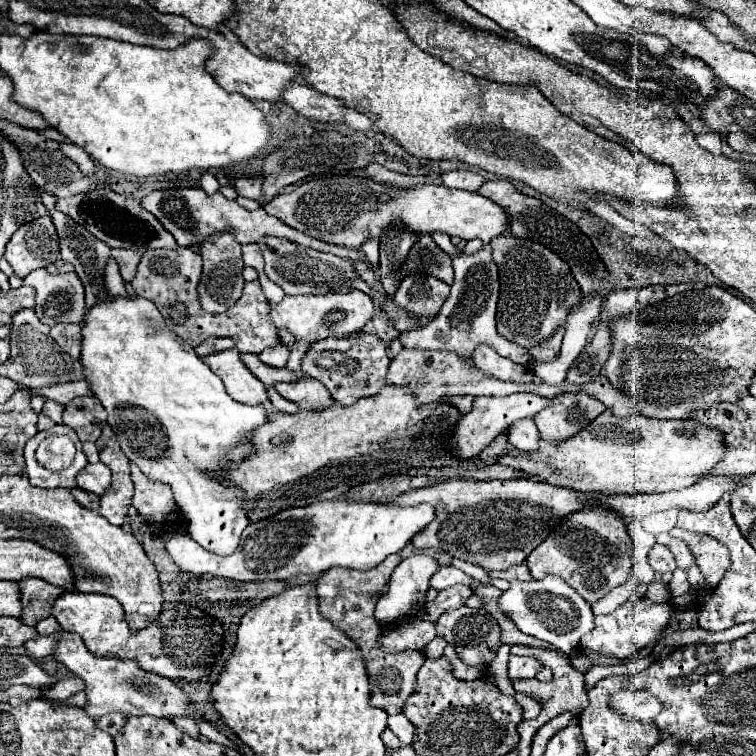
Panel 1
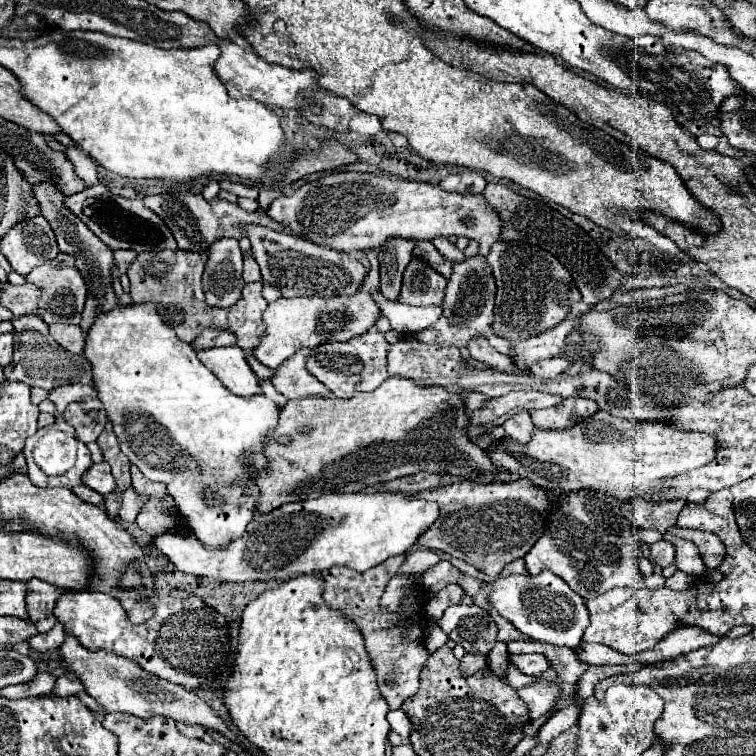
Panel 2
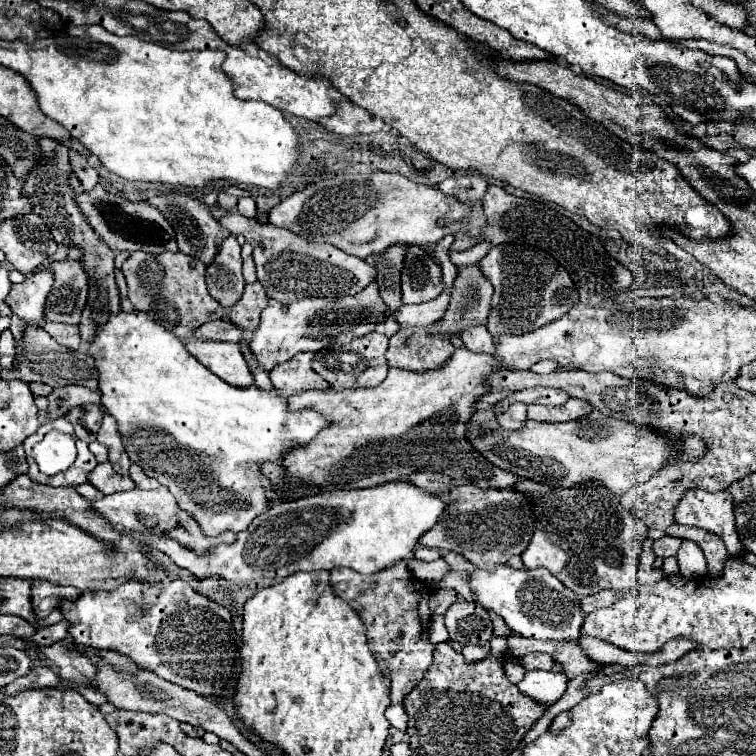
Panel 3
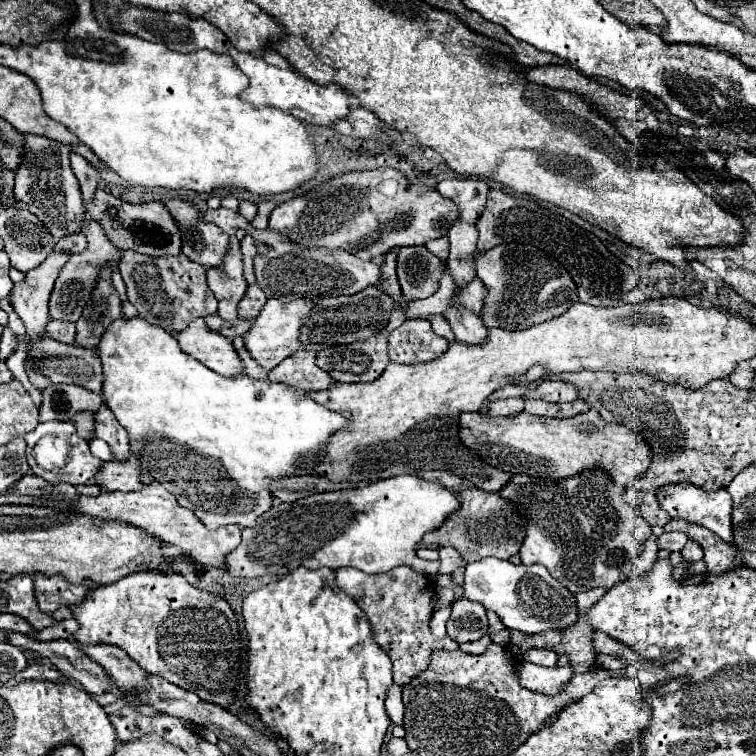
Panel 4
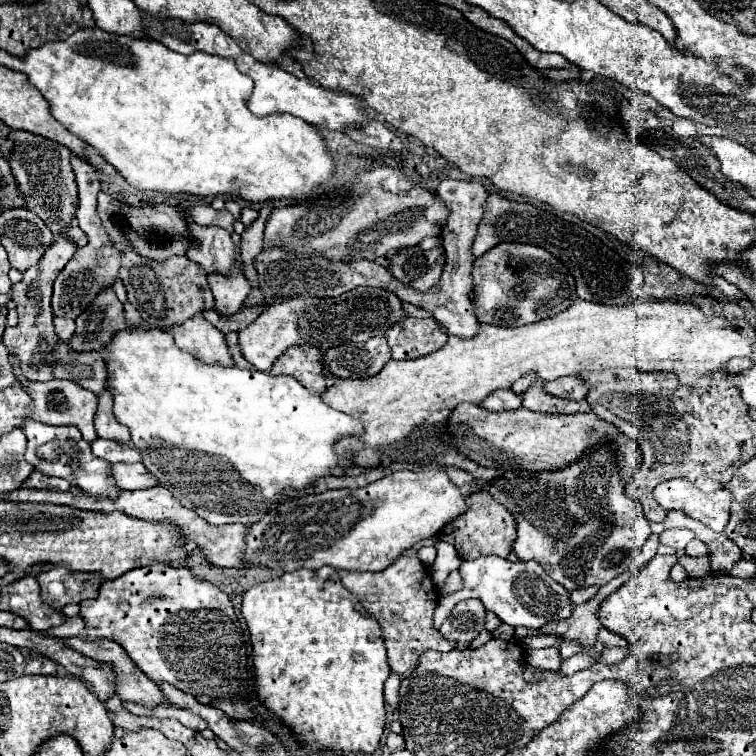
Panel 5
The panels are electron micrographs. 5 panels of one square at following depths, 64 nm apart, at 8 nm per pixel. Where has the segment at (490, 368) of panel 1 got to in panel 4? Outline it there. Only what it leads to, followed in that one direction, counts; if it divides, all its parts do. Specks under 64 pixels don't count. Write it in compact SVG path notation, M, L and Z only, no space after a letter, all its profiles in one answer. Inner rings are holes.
M450 300L450 308L444 312L444 318L450 322L452 332L456 334L456 340L462 344L480 346L488 338L488 330L482 324L482 320L470 310L458 310L452 304L452 300Z

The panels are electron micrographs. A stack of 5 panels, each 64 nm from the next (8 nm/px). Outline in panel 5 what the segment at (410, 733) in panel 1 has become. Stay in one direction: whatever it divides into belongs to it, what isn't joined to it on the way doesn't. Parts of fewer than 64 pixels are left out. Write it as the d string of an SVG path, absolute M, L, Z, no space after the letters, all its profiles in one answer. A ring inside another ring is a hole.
M392 674L384 686L384 698L386 704L392 708L392 712L398 710L400 706L400 698L398 698L398 690L400 690L400 678L396 678L396 674Z

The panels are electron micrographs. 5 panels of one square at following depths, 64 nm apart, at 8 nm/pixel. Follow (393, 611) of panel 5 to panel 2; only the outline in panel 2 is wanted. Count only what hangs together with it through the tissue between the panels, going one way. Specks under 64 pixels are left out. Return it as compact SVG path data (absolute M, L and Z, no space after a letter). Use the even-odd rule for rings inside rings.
M404 554L392 556L386 562L382 562L380 566L374 566L372 570L366 570L366 572L356 572L346 566L334 566L334 568L322 572L324 582L326 582L324 584L324 602L326 602L326 606L340 612L346 620L352 620L358 626L358 630L362 632L366 652L368 652L370 662L376 672L380 696L388 702L390 710L398 710L406 698L416 694L416 690L420 686L418 684L420 670L424 668L424 662L430 656L428 650L424 648L424 644L404 642L404 626L408 626L408 622L424 622L424 612L422 612L424 596L418 594L416 598L410 598L400 612L384 612L380 608L380 596L382 596L386 584L390 582L390 578L402 566L404 558L406 558Z

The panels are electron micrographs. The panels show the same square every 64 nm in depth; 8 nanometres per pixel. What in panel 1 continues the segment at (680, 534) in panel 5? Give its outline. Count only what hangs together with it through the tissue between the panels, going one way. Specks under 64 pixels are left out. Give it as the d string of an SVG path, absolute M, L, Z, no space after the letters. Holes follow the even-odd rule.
M656 544L652 548L652 552L648 554L648 560L650 560L650 566L652 566L654 572L664 574L664 572L674 572L676 570L676 562L674 562L672 552L662 544Z

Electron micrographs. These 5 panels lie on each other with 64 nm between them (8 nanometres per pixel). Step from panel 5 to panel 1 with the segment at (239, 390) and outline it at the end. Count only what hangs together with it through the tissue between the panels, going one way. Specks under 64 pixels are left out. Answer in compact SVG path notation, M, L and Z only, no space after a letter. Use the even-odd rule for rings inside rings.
M140 296L98 300L90 310L86 310L80 362L90 392L108 412L108 424L128 460L140 466L148 478L172 486L174 500L188 520L192 540L208 552L230 556L236 550L244 528L250 524L242 510L244 490L226 488L216 478L206 476L204 470L216 464L226 464L226 452L234 448L242 436L252 436L252 430L266 422L266 410L262 406L248 406L232 400L222 386L222 380L202 362L202 358L196 356L194 348L178 340L178 336L166 328L158 308Z

